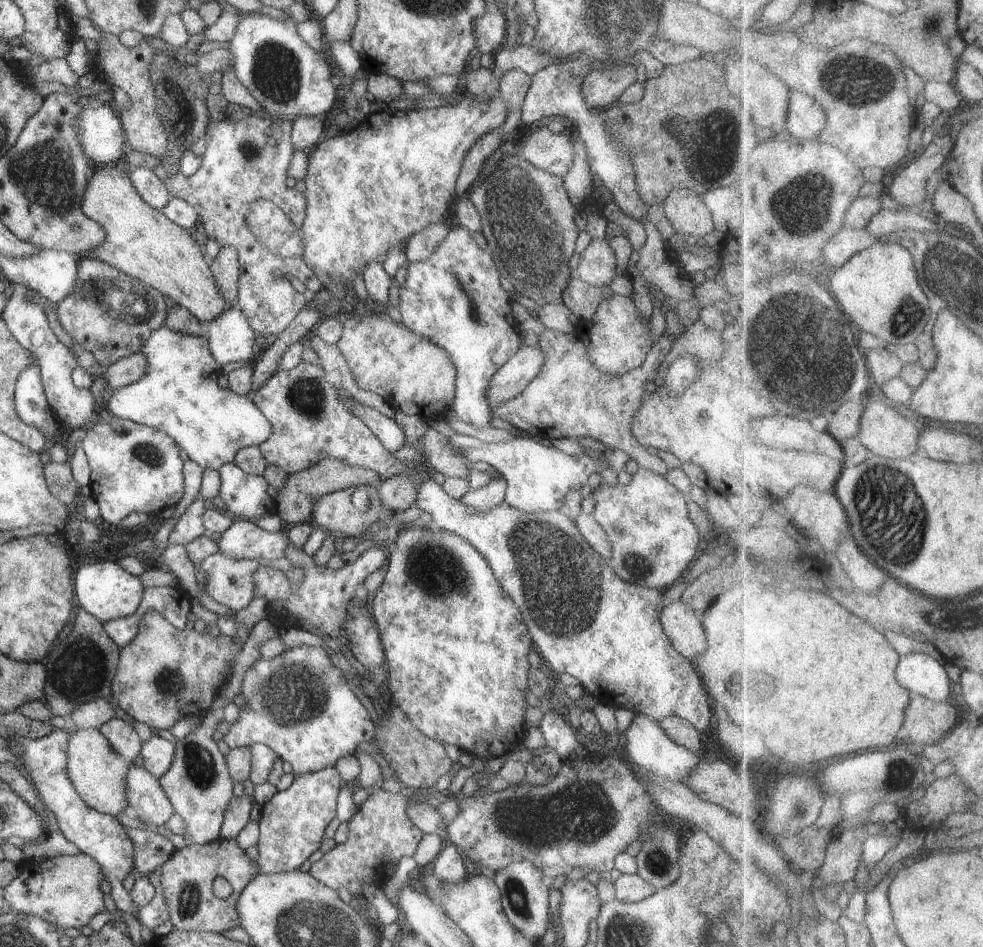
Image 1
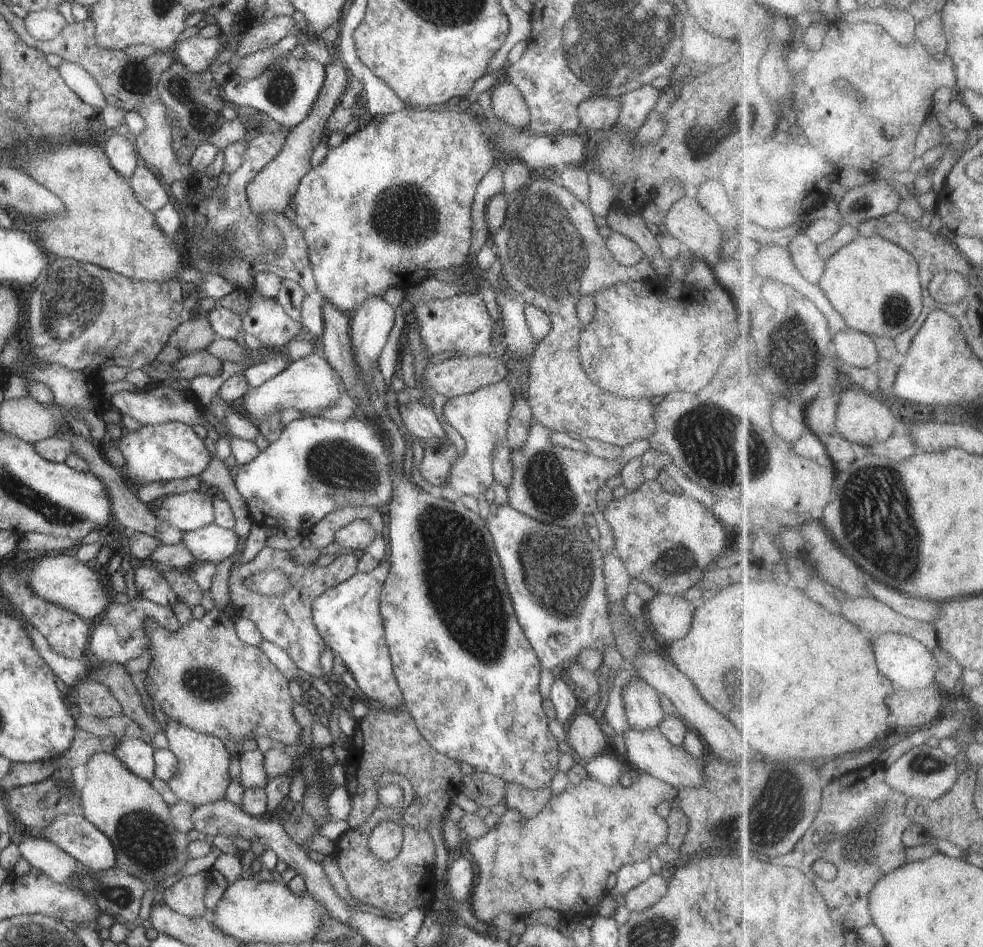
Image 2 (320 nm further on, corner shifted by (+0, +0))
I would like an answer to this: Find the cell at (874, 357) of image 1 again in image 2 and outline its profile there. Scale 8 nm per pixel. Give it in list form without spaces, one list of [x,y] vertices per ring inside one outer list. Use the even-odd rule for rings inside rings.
[[[852,327],[842,330],[834,338],[838,346],[838,356],[854,366],[862,368],[877,368],[882,360],[877,339],[866,332]]]

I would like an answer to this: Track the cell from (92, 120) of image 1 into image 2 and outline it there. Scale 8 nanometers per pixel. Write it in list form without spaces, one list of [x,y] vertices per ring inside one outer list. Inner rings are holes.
[[[108,132],[108,142],[102,147],[109,163],[122,175],[131,175],[141,162],[131,137]]]

